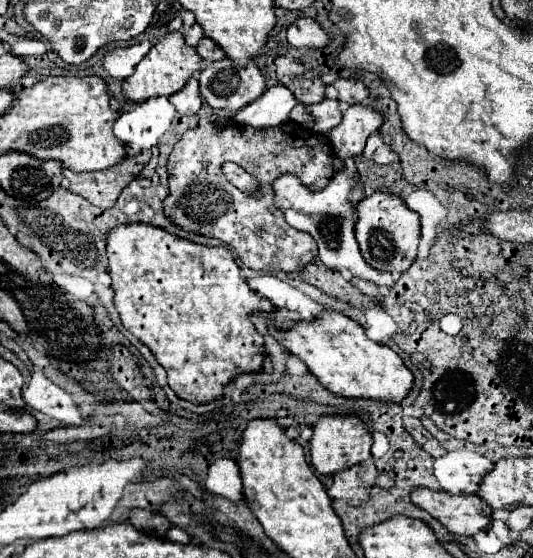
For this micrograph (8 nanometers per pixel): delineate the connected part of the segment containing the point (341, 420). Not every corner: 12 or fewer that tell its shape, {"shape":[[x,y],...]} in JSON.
{"shape":[[357,416],[313,426],[311,464],[323,476],[365,462],[371,432]]}

